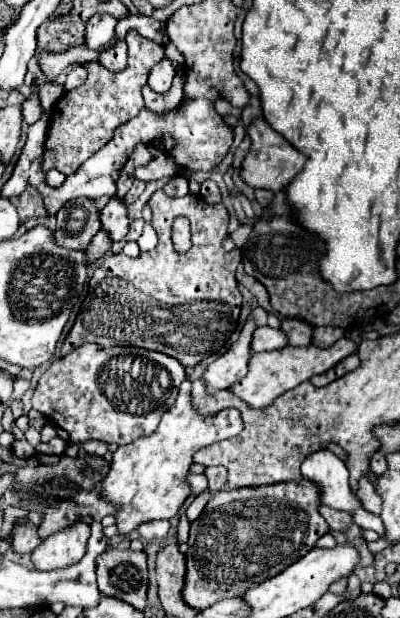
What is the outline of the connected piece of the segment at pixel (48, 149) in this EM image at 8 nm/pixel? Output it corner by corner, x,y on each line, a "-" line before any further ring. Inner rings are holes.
129,30
125,42
129,46
129,66
123,72
113,74
99,62
89,62
85,66
89,72
85,84
65,92
65,96
57,102
51,114
41,168
55,168
67,176
73,174
91,154
109,142
113,136
111,130
135,118
145,106
141,88
147,84
149,70
165,56
165,48
149,38
143,38
137,30

